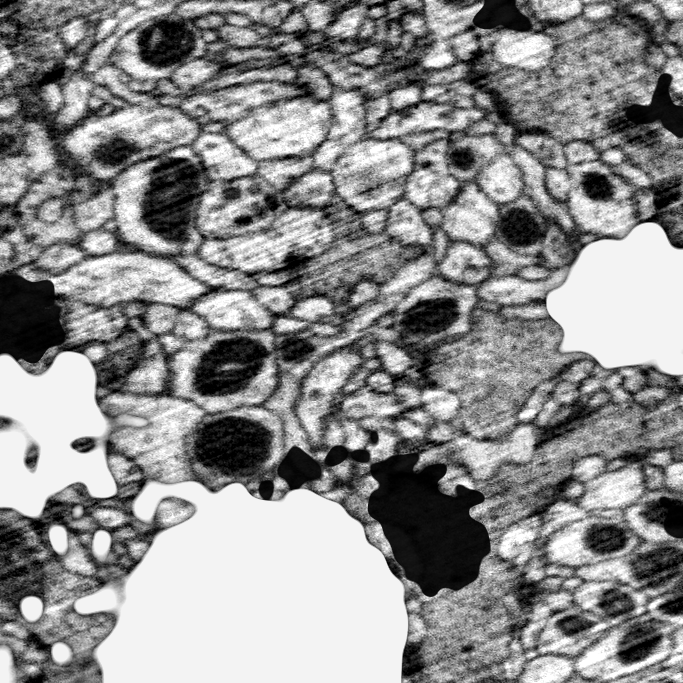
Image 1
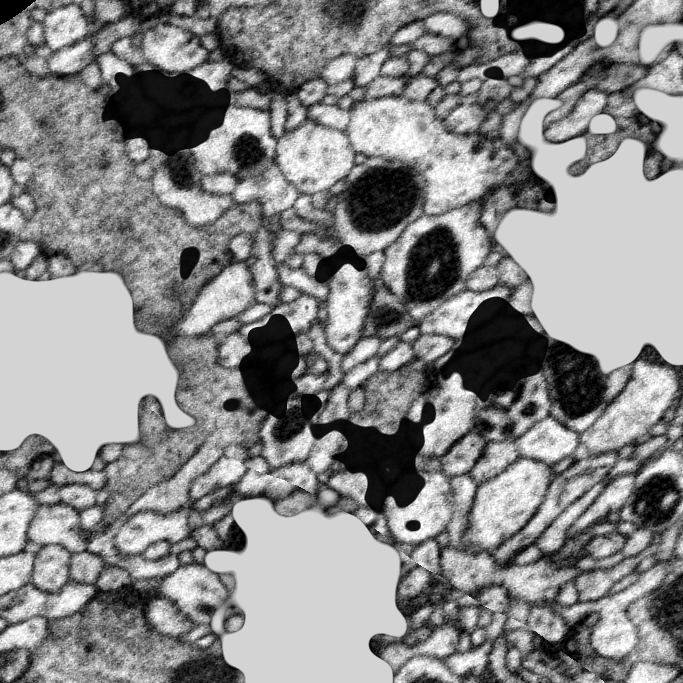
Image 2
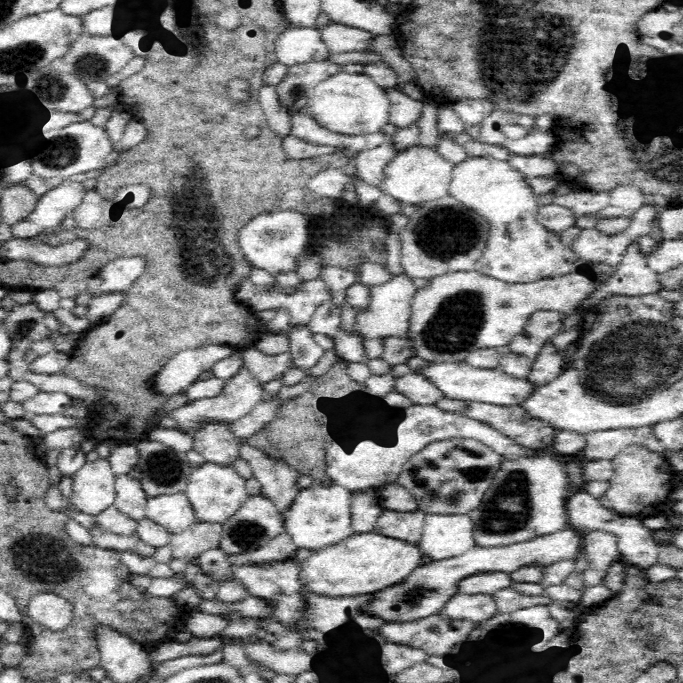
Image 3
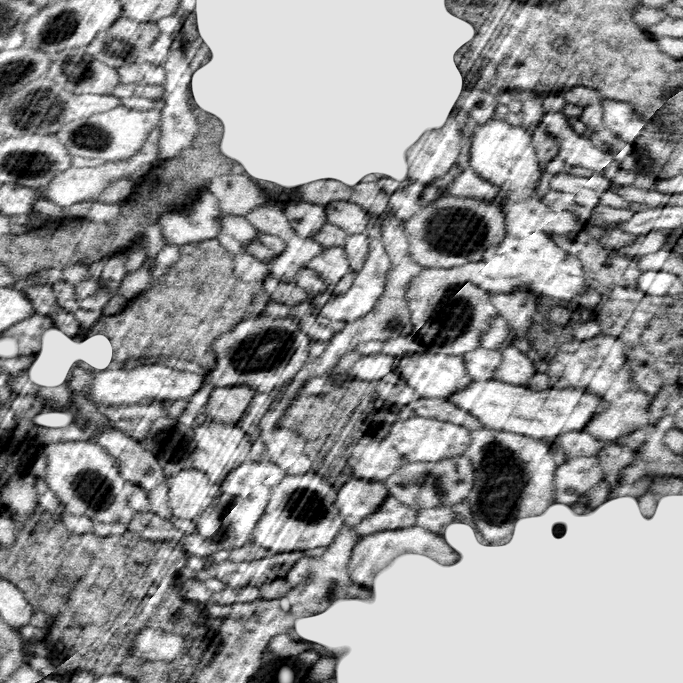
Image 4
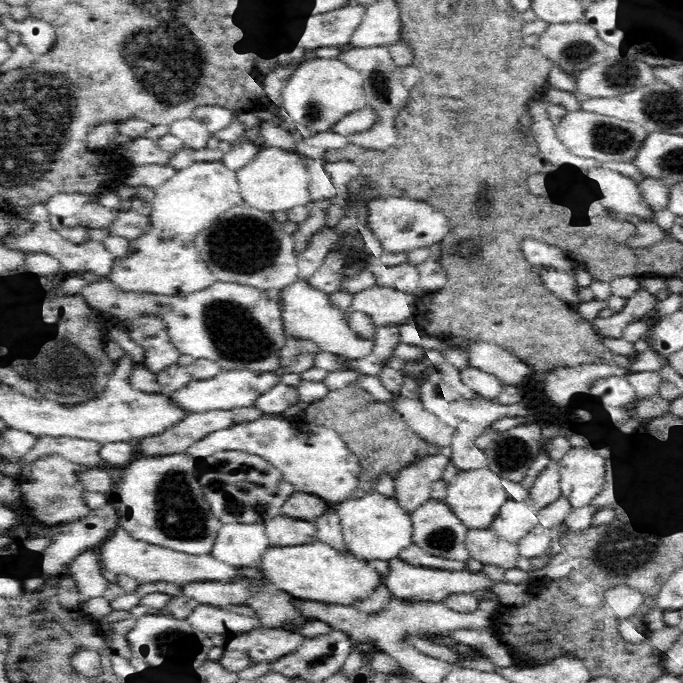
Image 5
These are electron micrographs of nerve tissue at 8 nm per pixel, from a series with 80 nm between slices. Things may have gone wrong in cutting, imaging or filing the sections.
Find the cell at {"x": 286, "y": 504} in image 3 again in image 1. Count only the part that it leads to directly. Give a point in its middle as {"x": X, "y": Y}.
{"x": 406, "y": 223}

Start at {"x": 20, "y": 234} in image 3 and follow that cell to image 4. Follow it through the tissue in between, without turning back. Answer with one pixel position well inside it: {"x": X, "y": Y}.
{"x": 74, "y": 186}

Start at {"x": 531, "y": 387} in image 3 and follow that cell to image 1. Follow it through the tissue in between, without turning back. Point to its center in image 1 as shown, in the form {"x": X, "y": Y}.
{"x": 225, "y": 308}

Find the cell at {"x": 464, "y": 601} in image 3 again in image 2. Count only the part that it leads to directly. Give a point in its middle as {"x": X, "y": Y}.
{"x": 614, "y": 495}

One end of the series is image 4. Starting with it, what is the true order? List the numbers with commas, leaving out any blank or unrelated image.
4, 1, 2, 5, 3

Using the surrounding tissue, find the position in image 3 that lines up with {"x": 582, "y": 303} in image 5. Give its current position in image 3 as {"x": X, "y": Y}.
{"x": 92, "y": 314}

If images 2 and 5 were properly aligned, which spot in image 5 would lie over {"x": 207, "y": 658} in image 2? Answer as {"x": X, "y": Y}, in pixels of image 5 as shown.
{"x": 613, "y": 532}

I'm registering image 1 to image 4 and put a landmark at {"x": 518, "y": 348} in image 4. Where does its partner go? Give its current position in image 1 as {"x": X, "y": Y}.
{"x": 154, "y": 342}

